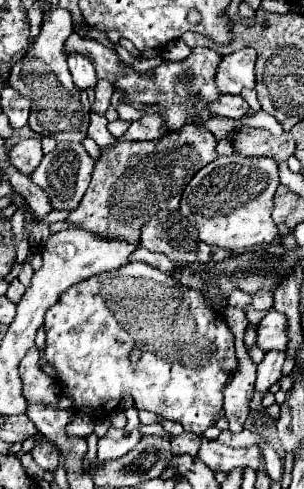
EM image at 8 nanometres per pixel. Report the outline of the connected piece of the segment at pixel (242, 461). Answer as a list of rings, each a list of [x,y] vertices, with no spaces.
[[[203,438],[201,450],[197,454],[211,470],[229,472],[233,468],[253,468],[259,470],[263,464],[263,456],[259,446],[249,448],[229,448],[217,440]]]

